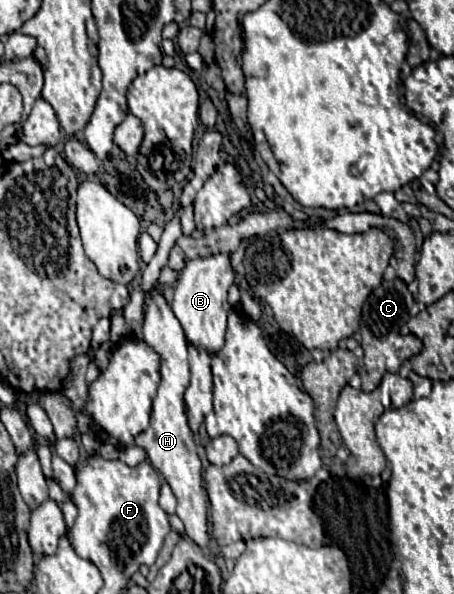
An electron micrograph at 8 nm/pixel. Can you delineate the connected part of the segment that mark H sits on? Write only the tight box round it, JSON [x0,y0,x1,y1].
[131,292,207,546]

